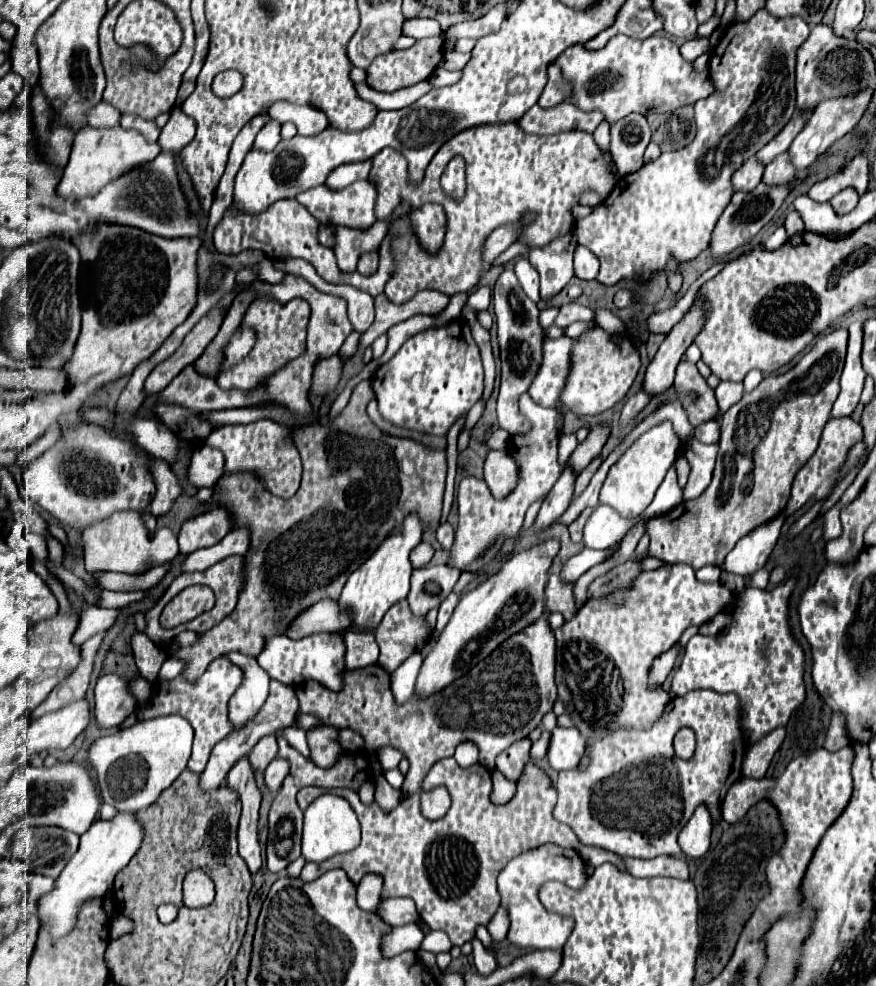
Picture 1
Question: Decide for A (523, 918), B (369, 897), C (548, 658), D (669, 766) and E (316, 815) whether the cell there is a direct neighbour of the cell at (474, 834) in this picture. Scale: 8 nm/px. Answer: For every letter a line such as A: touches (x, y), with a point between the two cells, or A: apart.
A: touches (520, 854)
B: touches (381, 885)
C: touches (431, 768)
D: touches (563, 822)
E: touches (357, 820)

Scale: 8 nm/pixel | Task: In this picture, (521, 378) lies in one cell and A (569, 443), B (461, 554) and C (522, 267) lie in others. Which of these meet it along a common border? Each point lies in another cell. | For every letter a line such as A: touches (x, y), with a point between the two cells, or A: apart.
A: apart
B: touches (523, 417)
C: touches (522, 288)

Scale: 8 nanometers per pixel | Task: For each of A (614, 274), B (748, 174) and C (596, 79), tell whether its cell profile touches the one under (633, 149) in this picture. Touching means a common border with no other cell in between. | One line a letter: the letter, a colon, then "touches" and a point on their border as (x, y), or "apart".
A: touches (632, 172)
B: apart
C: touches (628, 114)

